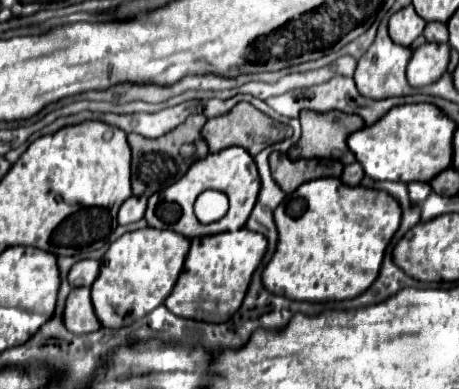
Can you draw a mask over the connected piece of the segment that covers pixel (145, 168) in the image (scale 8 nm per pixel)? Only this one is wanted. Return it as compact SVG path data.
M191 114L183 124L179 124L175 130L167 132L161 138L149 140L149 138L143 138L143 136L137 136L137 134L129 134L127 136L127 142L129 142L131 152L133 152L131 184L133 184L133 194L135 196L151 196L151 194L155 194L159 190L165 190L167 186L175 184L179 178L185 176L189 166L183 166L181 164L181 156L179 156L179 148L185 142L193 142L197 146L195 158L205 158L209 154L209 148L203 142L203 136L201 136L201 130L203 130L205 122L207 122L205 114Z

